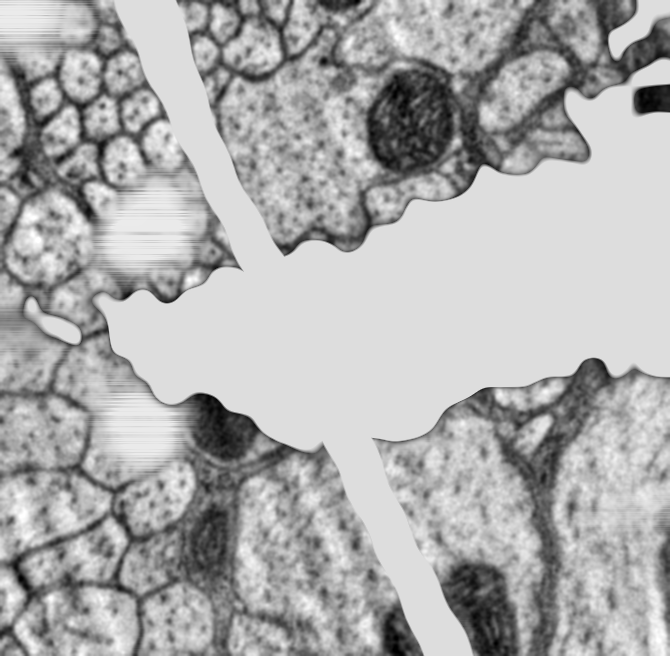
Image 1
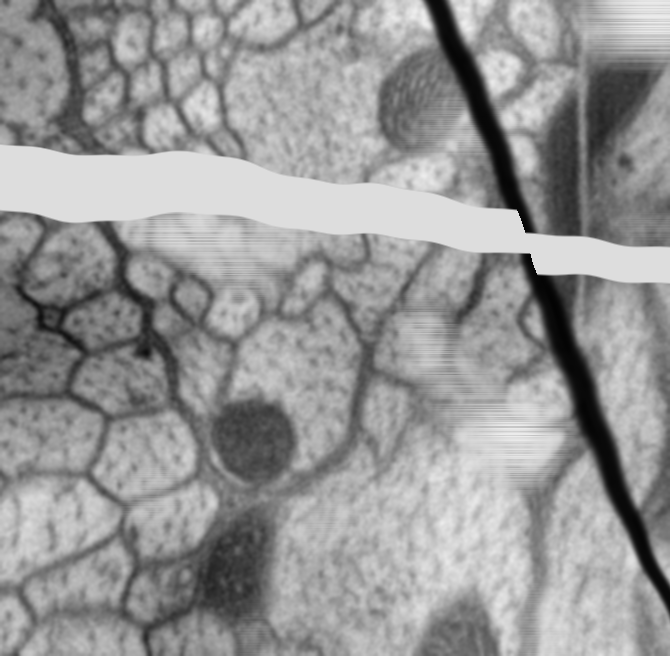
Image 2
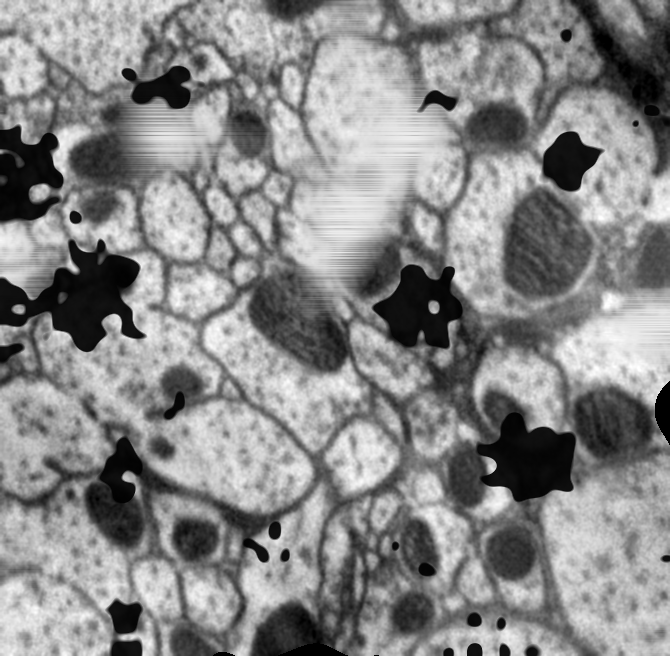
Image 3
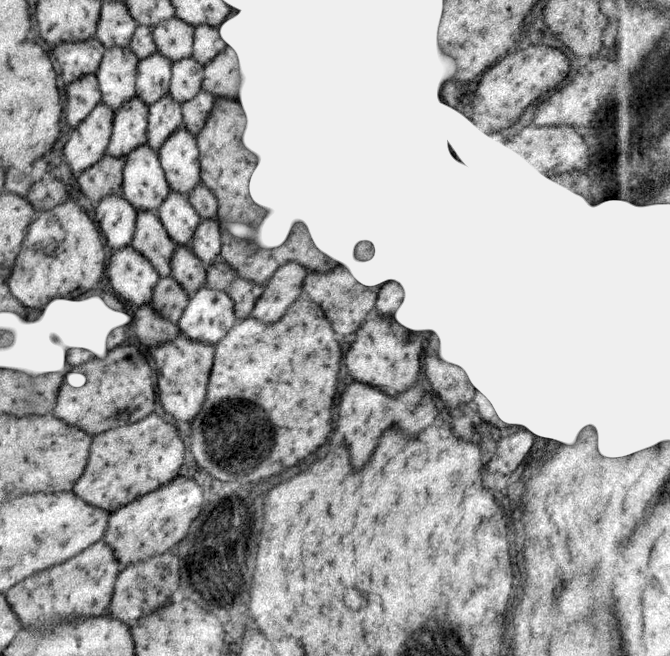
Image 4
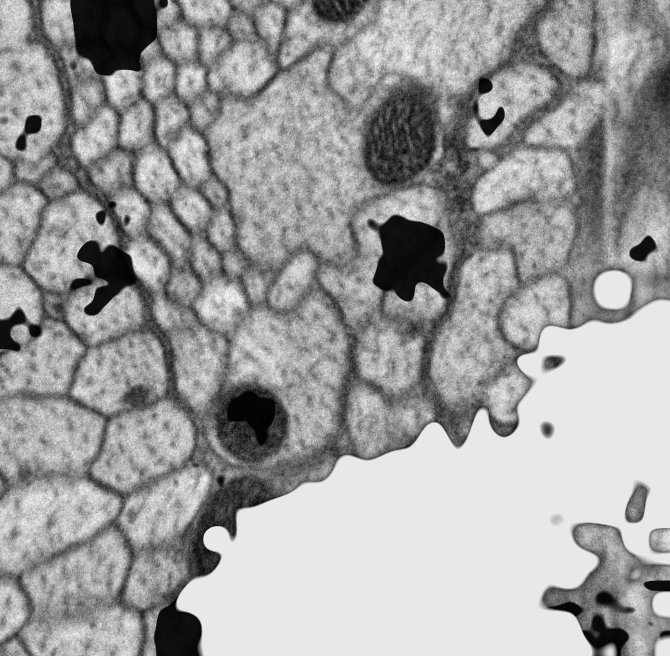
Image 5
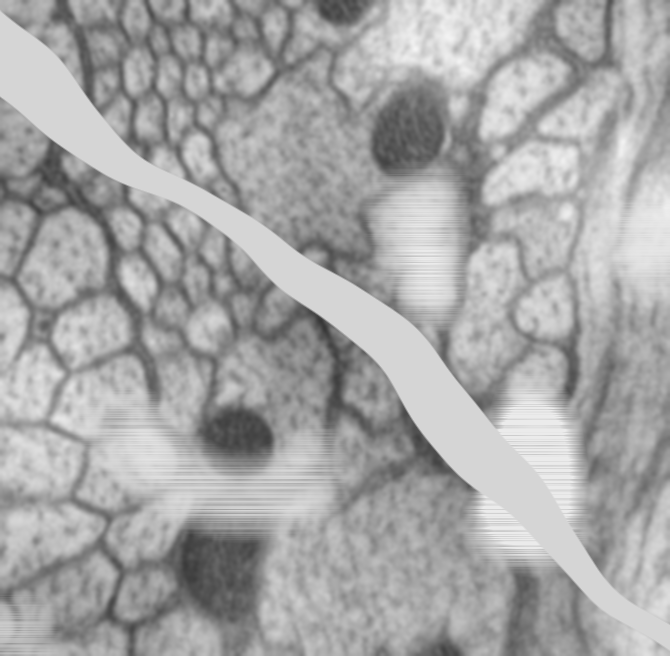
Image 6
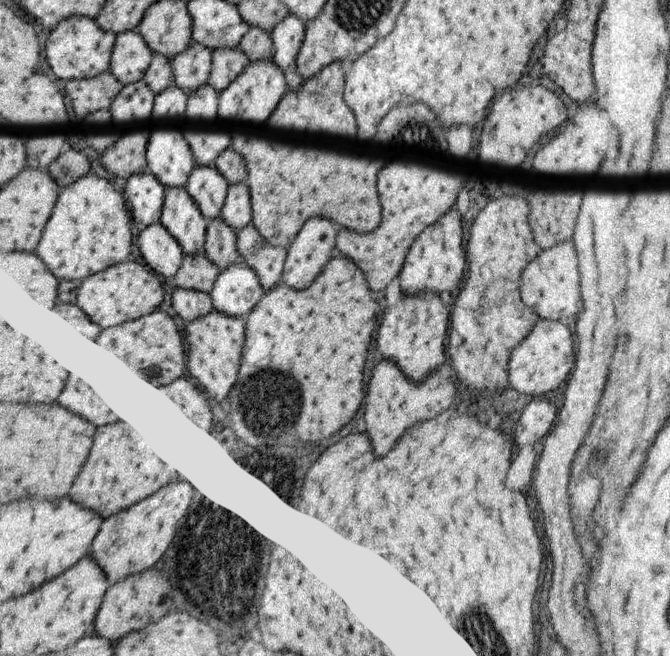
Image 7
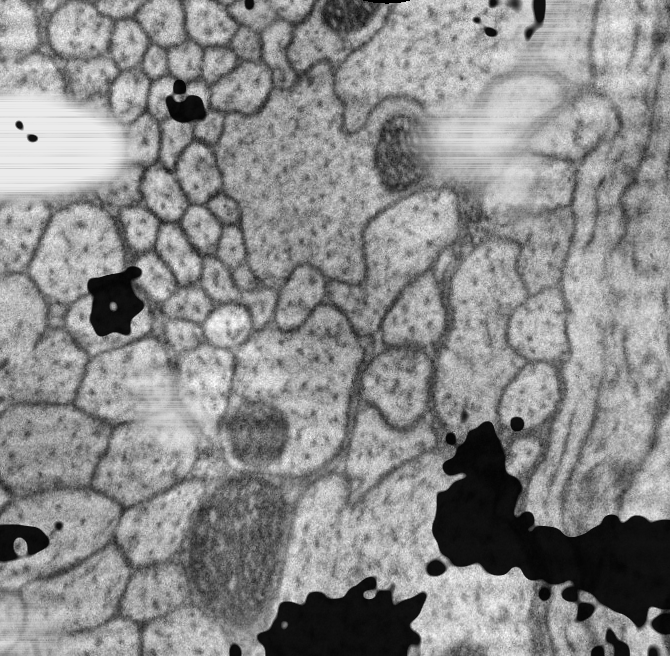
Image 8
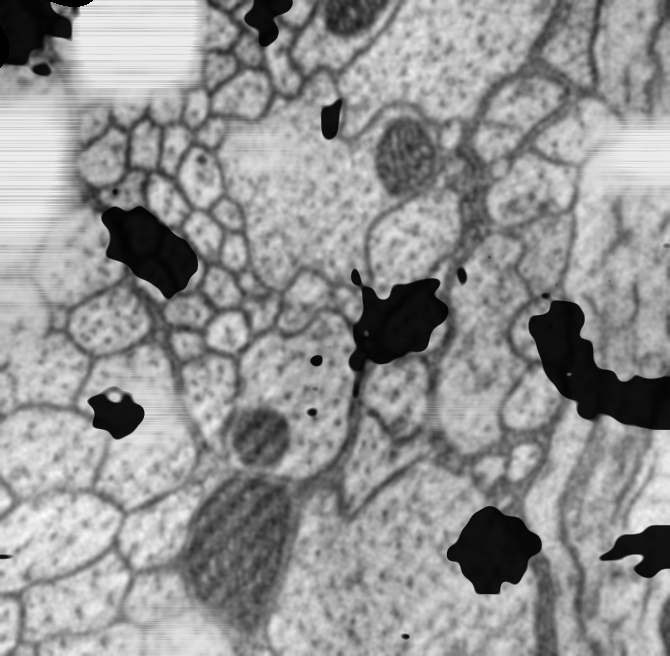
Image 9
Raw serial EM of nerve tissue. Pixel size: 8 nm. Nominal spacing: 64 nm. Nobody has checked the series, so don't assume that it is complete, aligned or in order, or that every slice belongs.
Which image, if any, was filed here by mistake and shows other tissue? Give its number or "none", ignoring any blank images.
3

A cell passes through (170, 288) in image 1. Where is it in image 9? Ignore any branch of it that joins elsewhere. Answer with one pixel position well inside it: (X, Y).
(192, 313)

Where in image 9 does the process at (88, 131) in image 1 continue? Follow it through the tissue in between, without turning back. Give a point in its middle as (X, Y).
(145, 140)

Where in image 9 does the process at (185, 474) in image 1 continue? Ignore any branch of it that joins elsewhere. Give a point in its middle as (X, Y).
(150, 538)

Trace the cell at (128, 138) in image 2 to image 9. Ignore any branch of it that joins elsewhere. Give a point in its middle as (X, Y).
(127, 197)

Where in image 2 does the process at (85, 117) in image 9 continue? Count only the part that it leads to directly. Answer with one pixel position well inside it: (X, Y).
(94, 65)

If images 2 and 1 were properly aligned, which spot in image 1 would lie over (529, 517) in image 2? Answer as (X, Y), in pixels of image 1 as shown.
(532, 499)

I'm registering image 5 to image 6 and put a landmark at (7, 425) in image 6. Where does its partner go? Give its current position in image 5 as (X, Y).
(29, 400)

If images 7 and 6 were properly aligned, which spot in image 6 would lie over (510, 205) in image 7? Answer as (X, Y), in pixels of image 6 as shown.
(502, 244)

